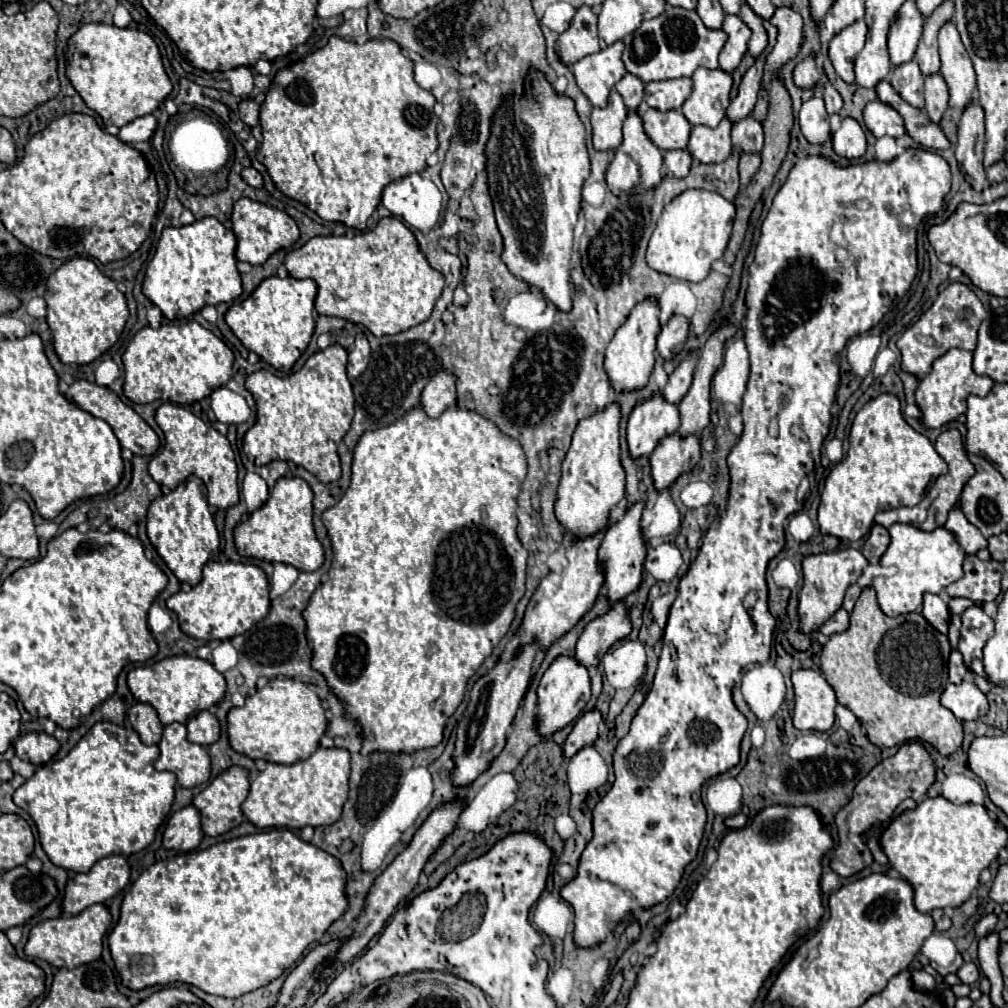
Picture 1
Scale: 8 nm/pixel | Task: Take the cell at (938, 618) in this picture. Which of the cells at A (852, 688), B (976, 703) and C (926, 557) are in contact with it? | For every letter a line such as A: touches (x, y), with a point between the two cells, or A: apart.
A: touches (931, 624)
B: apart
C: touches (926, 593)

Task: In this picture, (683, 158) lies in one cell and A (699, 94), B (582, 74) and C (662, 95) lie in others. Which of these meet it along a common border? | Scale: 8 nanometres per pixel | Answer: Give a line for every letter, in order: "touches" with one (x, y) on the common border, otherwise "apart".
A: apart
B: apart
C: apart

